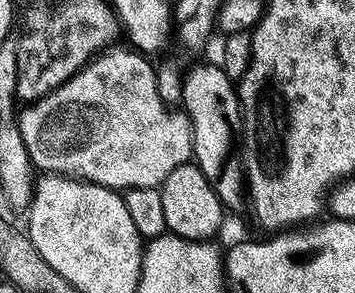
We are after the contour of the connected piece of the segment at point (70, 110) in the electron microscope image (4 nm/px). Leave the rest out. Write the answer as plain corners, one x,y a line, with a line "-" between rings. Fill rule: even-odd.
131,47
116,48
105,49
66,84
19,110
22,139
28,148
29,159
41,174
58,173
117,191
156,189
164,184
170,171
193,160
190,119
183,111
173,111
162,95
158,95
153,62
148,62
151,60
145,54

